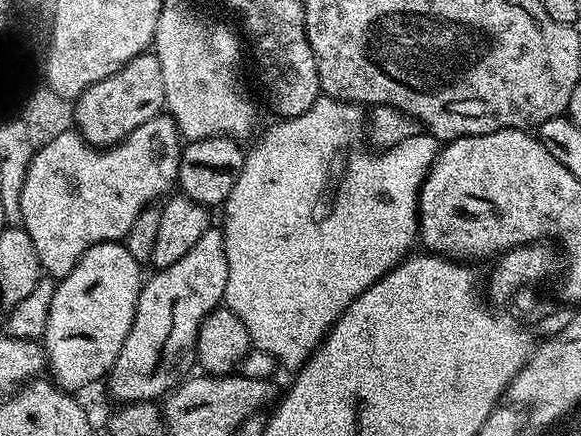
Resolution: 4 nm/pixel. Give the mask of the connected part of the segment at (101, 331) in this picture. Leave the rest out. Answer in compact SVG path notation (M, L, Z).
M122 241L102 242L83 253L83 259L69 276L58 279L41 345L47 355L50 377L62 389L79 392L82 386L110 375L111 365L133 324L141 289L139 270L141 264L129 256Z

